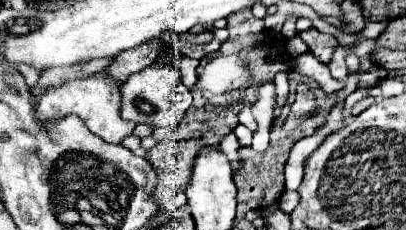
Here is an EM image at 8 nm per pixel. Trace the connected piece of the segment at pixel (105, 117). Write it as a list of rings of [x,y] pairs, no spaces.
[[[96,73],[86,79],[68,81],[62,87],[50,89],[40,97],[36,107],[36,121],[40,125],[50,125],[66,115],[78,115],[94,135],[108,143],[120,143],[124,137],[132,135],[136,127],[136,123],[124,121],[120,117],[120,87],[106,73]]]

